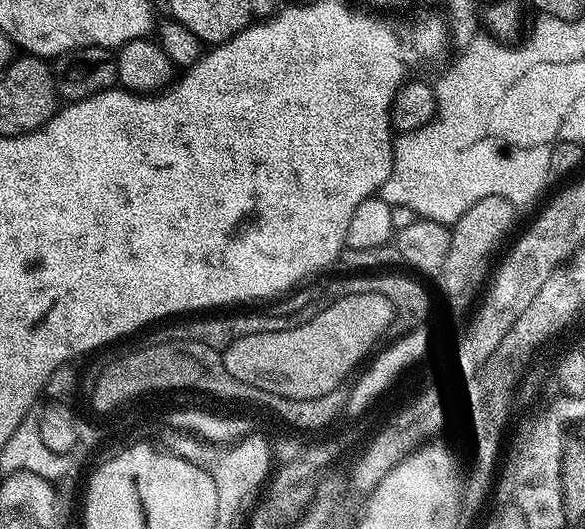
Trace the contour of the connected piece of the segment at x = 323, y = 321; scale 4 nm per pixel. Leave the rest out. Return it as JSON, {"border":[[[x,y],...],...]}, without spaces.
{"border":[[[348,295],[347,301],[339,301],[339,305],[331,305],[327,313],[322,313],[311,321],[311,325],[303,325],[303,329],[291,329],[291,333],[279,333],[263,337],[263,386],[261,392],[270,393],[272,397],[290,397],[292,400],[323,399],[331,393],[351,372],[360,368],[359,360],[381,341],[383,332],[395,317],[394,307],[385,295],[374,297],[358,297]]]}

